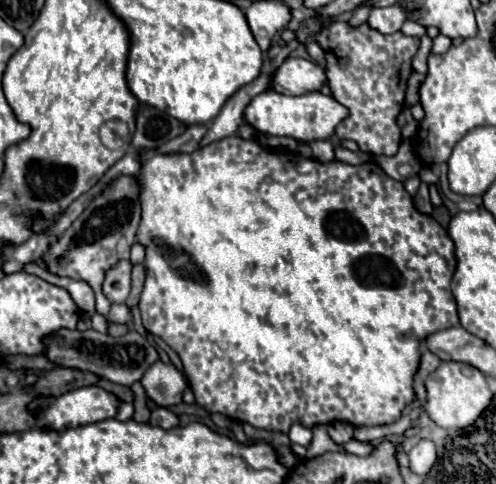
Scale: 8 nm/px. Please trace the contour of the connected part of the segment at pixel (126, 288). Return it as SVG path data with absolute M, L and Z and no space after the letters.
M120 261L116 267L112 267L106 273L106 281L102 285L102 291L108 301L112 303L126 303L126 297L130 293L130 261Z

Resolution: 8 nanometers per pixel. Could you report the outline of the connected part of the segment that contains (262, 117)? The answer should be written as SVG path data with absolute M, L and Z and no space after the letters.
M264 91L256 95L248 109L244 109L244 121L258 129L264 135L286 135L298 141L312 141L312 139L330 139L334 135L334 127L348 115L348 109L342 107L336 99L322 95L320 91L304 93L304 95L282 95L276 91Z

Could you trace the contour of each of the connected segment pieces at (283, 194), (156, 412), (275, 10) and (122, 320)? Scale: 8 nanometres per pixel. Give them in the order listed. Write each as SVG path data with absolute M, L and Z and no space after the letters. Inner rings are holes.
M226 137L194 153L164 155L154 149L142 149L138 159L140 171L134 175L134 181L140 185L142 217L136 243L146 249L146 281L138 307L146 331L160 337L178 353L196 403L208 413L222 413L230 419L282 433L288 433L296 421L306 427L330 421L350 421L352 425L366 427L398 421L400 411L414 401L412 375L418 369L422 339L434 331L458 325L450 289L456 269L454 243L430 215L414 207L404 185L388 177L374 161L362 165L342 161L322 163L296 153L266 151L258 141L244 141L242 137Z
M158 407L158 409L152 409L148 423L150 423L150 425L158 425L158 427L162 427L162 429L172 429L172 427L178 425L178 417L176 417L172 411Z
M256 1L246 9L248 25L262 51L270 47L276 31L284 29L290 21L290 11L282 1Z
M112 305L108 313L110 323L120 323L120 325L130 325L132 323L132 313L128 305Z

